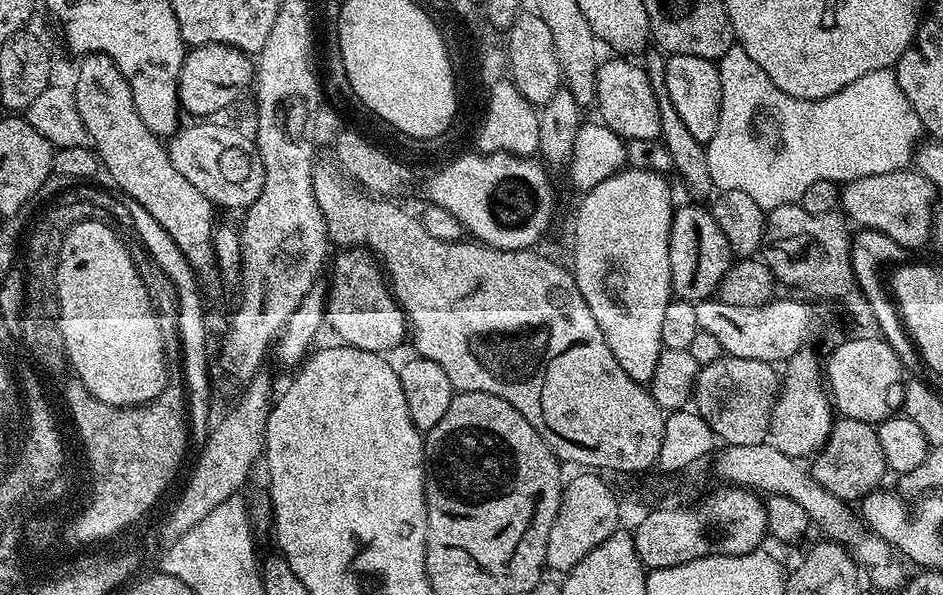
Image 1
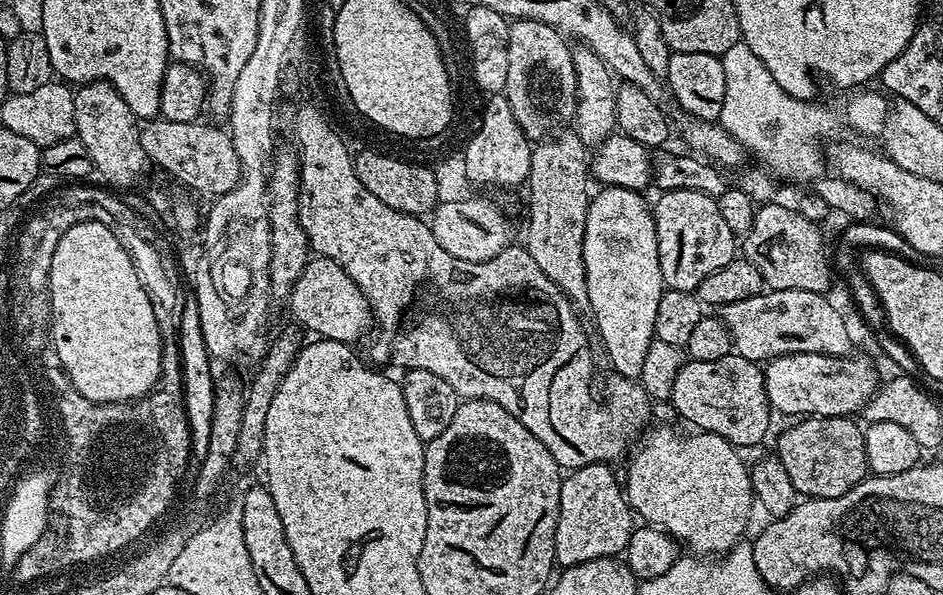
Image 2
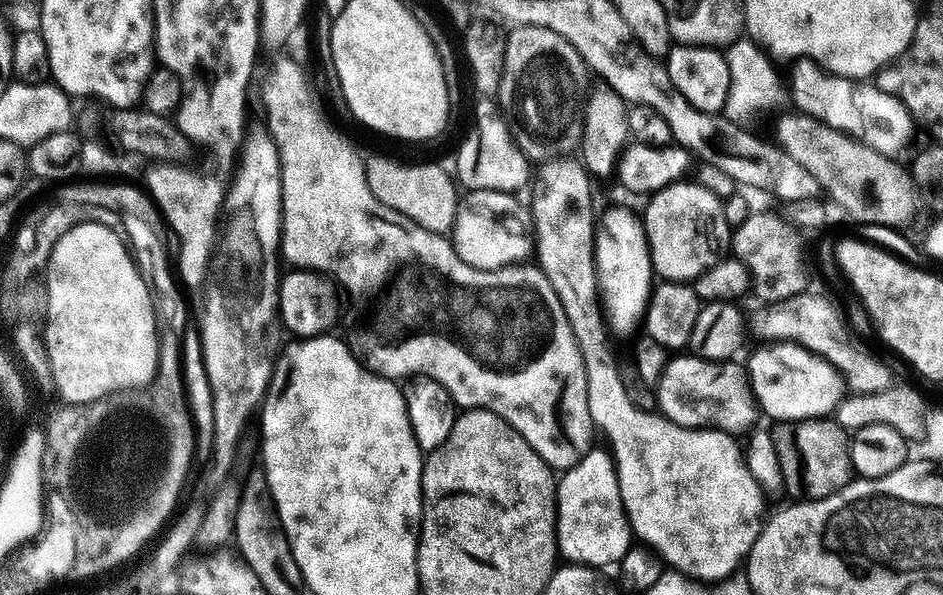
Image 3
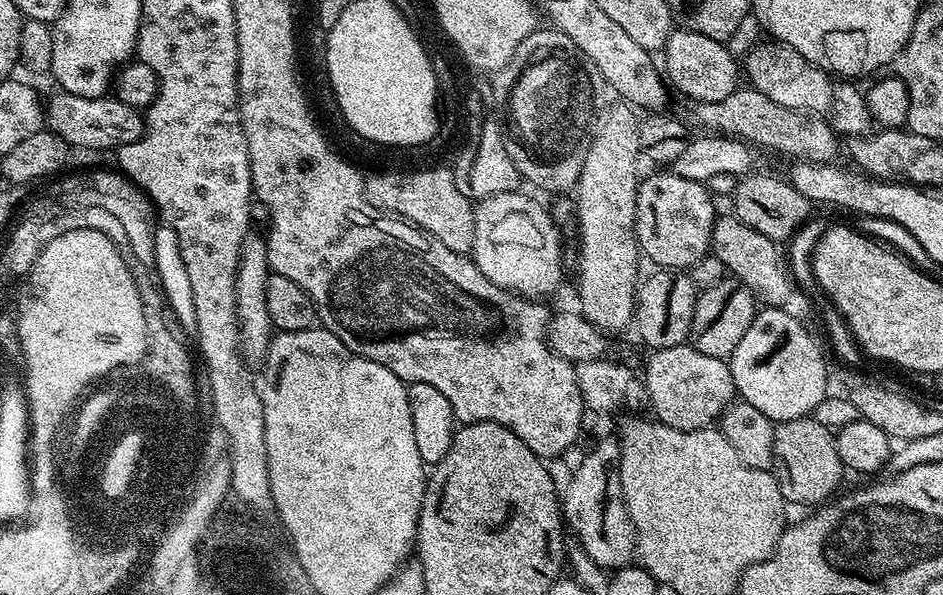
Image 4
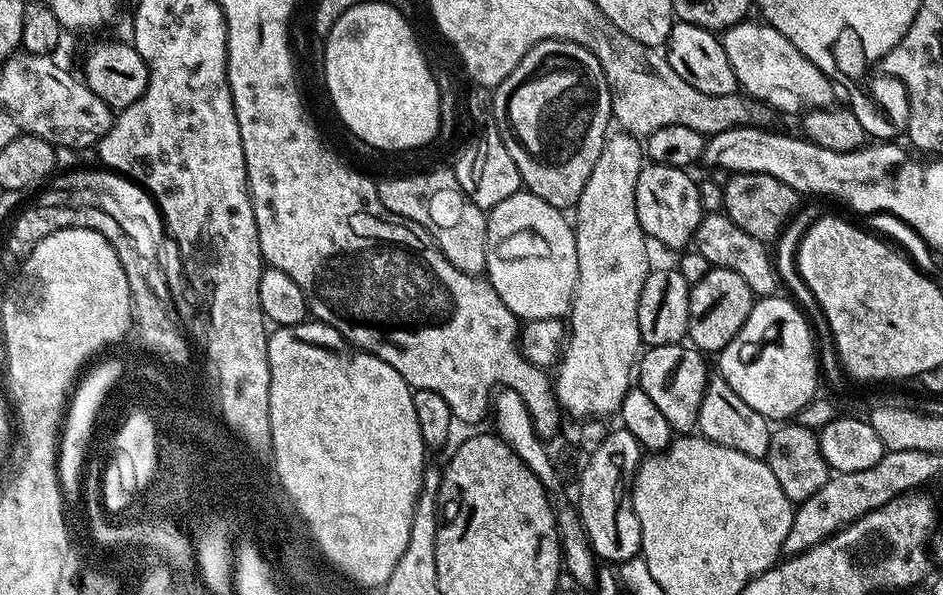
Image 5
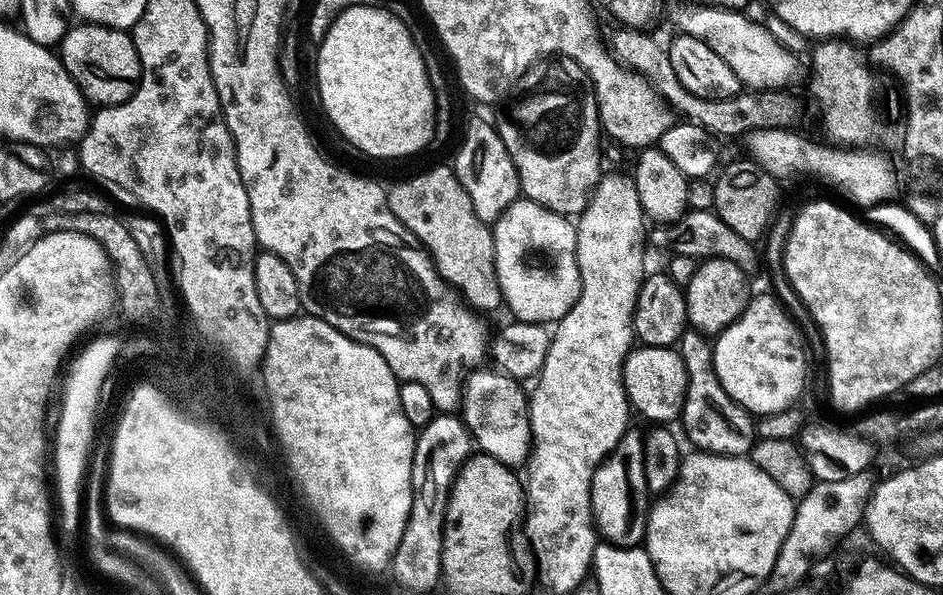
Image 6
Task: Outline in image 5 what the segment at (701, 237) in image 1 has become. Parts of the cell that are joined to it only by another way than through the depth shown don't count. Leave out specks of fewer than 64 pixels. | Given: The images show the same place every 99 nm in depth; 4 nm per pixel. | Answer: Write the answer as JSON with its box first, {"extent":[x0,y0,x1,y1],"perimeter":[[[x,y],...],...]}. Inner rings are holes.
{"extent":[636,162,702,250],"perimeter":[[[651,162],[645,163],[638,174],[636,209],[644,235],[668,248],[676,248],[675,250],[687,249],[693,243],[702,215],[700,189],[697,181],[692,181],[688,174],[683,168]]]}

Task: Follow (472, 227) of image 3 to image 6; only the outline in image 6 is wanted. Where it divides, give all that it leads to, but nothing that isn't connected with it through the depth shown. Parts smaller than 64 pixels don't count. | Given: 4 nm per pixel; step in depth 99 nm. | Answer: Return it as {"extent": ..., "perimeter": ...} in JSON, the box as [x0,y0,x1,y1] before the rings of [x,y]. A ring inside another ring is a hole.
{"extent":[492,198,581,323],"perimeter":[[[521,198],[505,209],[492,229],[495,274],[505,307],[508,306],[520,322],[559,323],[581,293],[575,223],[533,200]]]}

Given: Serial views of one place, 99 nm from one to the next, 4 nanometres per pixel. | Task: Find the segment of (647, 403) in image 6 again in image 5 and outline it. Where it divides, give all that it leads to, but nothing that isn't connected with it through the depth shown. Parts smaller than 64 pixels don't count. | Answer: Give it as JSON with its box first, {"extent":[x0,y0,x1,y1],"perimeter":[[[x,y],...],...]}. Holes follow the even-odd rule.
{"extent":[638,342,710,434],"perimeter":[[[681,342],[649,347],[638,360],[638,386],[650,394],[650,399],[658,410],[662,410],[666,422],[670,422],[670,426],[680,434],[696,428],[698,410],[710,379],[708,364],[703,359],[707,360],[700,349]]]}

